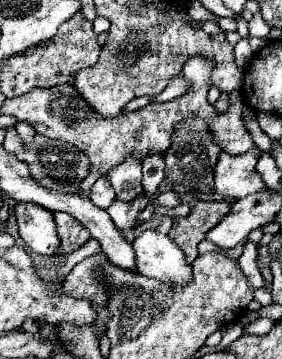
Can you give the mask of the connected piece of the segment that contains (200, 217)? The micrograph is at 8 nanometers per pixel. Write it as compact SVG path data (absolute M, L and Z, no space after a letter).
M188 194L180 196L182 202L192 206L186 218L174 218L170 238L184 250L188 264L198 256L198 242L204 240L204 234L214 228L220 220L230 211L231 205L225 201L200 202Z

